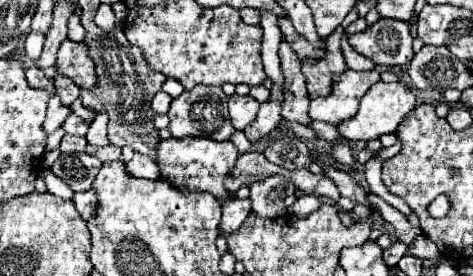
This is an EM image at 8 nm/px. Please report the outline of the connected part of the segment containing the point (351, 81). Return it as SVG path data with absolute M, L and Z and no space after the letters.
M346 70L334 76L334 88L328 98L316 98L310 102L310 118L338 126L342 120L352 118L358 112L362 96L380 80L376 70L356 72Z

